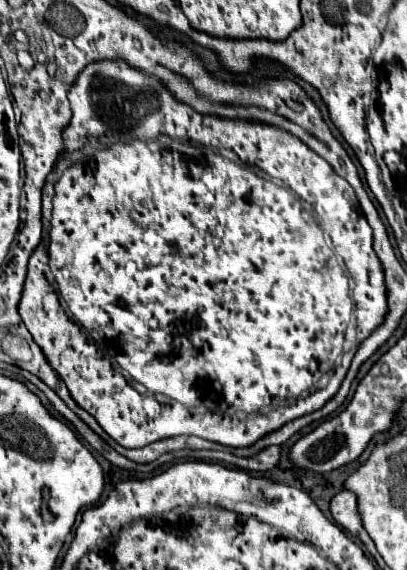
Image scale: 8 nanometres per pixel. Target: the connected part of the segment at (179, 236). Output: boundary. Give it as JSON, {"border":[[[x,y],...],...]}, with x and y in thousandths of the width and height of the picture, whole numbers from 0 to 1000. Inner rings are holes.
{"border":[[[241,105],[241,109],[221,109],[221,112],[216,112],[216,116],[211,116],[211,119],[206,119],[206,123],[201,123],[201,126],[197,126],[197,130],[192,130],[192,133],[187,133],[187,140],[182,140],[182,147],[177,147],[177,151],[172,151],[172,158],[167,158],[167,175],[172,175],[172,186],[177,186],[177,207],[172,207],[172,214],[167,214],[167,218],[162,218],[162,221],[157,221],[157,228],[152,228],[152,246],[157,246],[157,260],[162,260],[162,277],[147,277],[147,281],[143,281],[143,284],[138,284],[138,291],[133,291],[133,312],[128,312],[128,316],[113,316],[113,323],[108,323],[108,330],[103,330],[103,393],[108,393],[108,404],[103,404],[103,421],[113,421],[113,425],[118,425],[118,404],[123,404],[123,432],[118,432],[118,453],[108,453],[108,435],[103,435],[103,432],[88,432],[88,439],[84,439],[84,442],[79,442],[79,449],[74,449],[74,456],[69,456],[69,481],[64,481],[64,495],[59,495],[59,509],[54,509],[54,519],[49,519],[49,530],[44,530],[44,551],[49,551],[49,558],[54,558],[54,565],[59,565],[59,568],[64,568],[64,575],[69,575],[69,582],[74,582],[74,586],[79,586],[79,593],[84,593],[84,600],[88,600],[88,604],[93,604],[93,607],[98,607],[98,614],[103,614],[103,618],[108,618],[108,625],[113,625],[113,632],[118,632],[118,639],[123,639],[123,642],[128,642],[128,649],[133,649],[133,653],[138,653],[138,656],[143,656],[143,660],[147,660],[147,663],[152,663],[152,670],[157,670],[157,674],[162,674],[162,677],[167,677],[167,684],[172,684],[172,695],[177,695],[177,698],[182,698],[182,705],[187,705],[187,709],[192,709],[192,712],[197,712],[197,716],[206,716],[206,719],[211,719],[211,723],[216,723],[216,726],[221,726],[221,730],[226,730],[226,733],[231,733],[231,737],[236,737],[236,740],[241,740],[241,744],[246,744],[246,747],[251,747],[251,754],[256,754],[256,758],[260,758],[260,761],[265,761],[265,765],[270,765],[270,768],[280,768],[280,772],[285,772],[285,775],[290,775],[290,779],[295,779],[295,782],[305,782],[305,786],[354,786],[354,782],[364,782],[364,779],[373,779],[373,775],[383,775],[383,772],[393,772],[393,768],[413,768],[413,765],[437,765],[437,761],[477,761],[477,765],[491,765],[491,768],[501,768],[501,772],[516,772],[516,775],[536,775],[536,779],[545,779],[545,782],[570,782],[570,786],[600,786],[600,782],[604,782],[604,786],[609,786],[609,782],[619,782],[619,779],[624,779],[624,775],[634,775],[634,772],[644,772],[644,768],[649,768],[649,765],[654,765],[654,761],[663,761],[663,758],[668,758],[668,754],[683,754],[683,751],[688,751],[688,747],[698,747],[698,744],[703,744],[703,740],[713,740],[713,737],[727,737],[727,733],[737,733],[737,730],[747,730],[747,726],[762,726],[762,723],[771,723],[771,719],[786,719],[786,716],[791,716],[791,712],[796,712],[796,709],[801,709],[801,705],[806,705],[806,702],[811,702],[811,698],[821,698],[821,691],[826,691],[826,688],[830,688],[830,684],[835,684],[835,674],[840,674],[840,667],[845,667],[845,660],[850,660],[850,653],[855,653],[855,646],[860,646],[860,632],[865,632],[865,628],[845,628],[845,623],[848,623],[848,621],[853,621],[853,619],[860,619],[860,618],[862,618],[862,616],[867,616],[867,614],[870,614],[870,609],[872,609],[872,605],[877,605],[877,612],[880,612],[880,609],[882,609],[882,604],[885,604],[885,602],[887,602],[887,600],[889,600],[889,598],[885,598],[885,596],[894,596],[894,593],[904,593],[904,589],[909,589],[909,586],[914,586],[914,582],[919,582],[919,575],[929,575],[929,572],[934,572],[934,568],[939,568],[939,565],[943,565],[943,554],[948,554],[948,551],[953,551],[953,523],[948,523],[948,498],[943,498],[943,470],[939,470],[939,460],[934,460],[934,456],[929,456],[929,449],[924,449],[924,442],[919,442],[919,435],[914,435],[914,400],[909,400],[909,393],[904,393],[904,389],[899,389],[899,382],[894,382],[894,375],[889,375],[889,368],[885,368],[885,358],[880,358],[880,347],[875,347],[875,340],[870,340],[870,333],[865,333],[865,326],[860,326],[860,323],[855,323],[855,319],[850,319],[850,316],[845,316],[845,312],[840,312],[840,309],[830,309],[830,305],[826,305],[826,302],[821,302],[821,295],[816,295],[816,291],[811,291],[811,288],[806,288],[806,284],[801,284],[801,281],[796,281],[796,277],[786,277],[786,274],[781,274],[781,270],[776,270],[776,267],[771,267],[771,263],[762,263],[762,260],[757,260],[757,256],[752,256],[752,253],[747,253],[747,249],[742,249],[742,246],[732,246],[732,242],[727,242],[727,239],[717,239],[717,235],[713,235],[713,232],[703,232],[703,228],[688,228],[688,225],[678,225],[678,221],[663,221],[663,218],[649,218],[649,214],[634,214],[634,211],[565,211],[565,207],[541,207],[541,204],[501,204],[501,200],[486,200],[486,196],[482,196],[482,193],[477,193],[477,189],[467,189],[467,186],[462,186],[462,182],[452,182],[452,179],[442,179],[442,175],[437,175],[437,172],[432,172],[432,168],[428,168],[428,165],[423,165],[423,161],[418,161],[418,158],[413,158],[413,154],[408,154],[408,151],[403,151],[403,147],[398,147],[398,144],[393,144],[393,140],[388,140],[388,137],[383,137],[383,133],[373,133],[373,130],[354,130],[354,126],[349,126],[349,123],[334,123],[334,119],[329,119],[329,116],[319,116],[319,112],[314,112],[314,109],[305,109],[305,105]],[[216,235],[226,235],[226,239],[243,239],[243,240],[241,240],[241,244],[238,244],[238,246],[241,246],[241,247],[243,247],[243,249],[246,249],[246,251],[248,251],[248,247],[251,247],[251,246],[256,246],[256,244],[258,244],[258,242],[263,242],[263,253],[256,253],[256,254],[253,254],[253,251],[251,251],[251,256],[246,256],[246,261],[243,261],[243,263],[236,263],[236,267],[231,267],[231,274],[226,274],[226,277],[216,277],[216,281],[211,281],[211,284],[206,284],[206,288],[192,288],[192,291],[172,291],[172,281],[167,281],[167,263],[177,263],[177,267],[182,267],[182,263],[197,263],[197,260],[201,260],[201,256],[206,256],[206,253],[211,253],[211,249],[216,249]],[[528,260],[560,260],[560,263],[575,263],[575,267],[580,267],[580,270],[585,270],[585,277],[590,277],[590,282],[592,282],[592,284],[575,284],[575,282],[570,282],[570,281],[563,281],[563,279],[560,279],[560,277],[550,277],[550,274],[545,274],[545,270],[543,270],[543,268],[541,268],[541,265],[543,265],[543,263],[553,263],[553,261],[541,261],[541,263],[531,263],[531,261],[528,261]],[[113,460],[118,460],[118,467],[123,467],[123,477],[128,477],[128,484],[133,484],[133,495],[138,495],[138,502],[143,502],[143,516],[138,516],[138,509],[133,509],[133,502],[128,502],[128,498],[123,498],[123,495],[118,495],[118,488],[113,488]],[[152,539],[155,539],[155,542],[157,542],[157,544],[160,544],[160,546],[162,546],[162,547],[165,547],[165,549],[170,549],[170,551],[172,551],[172,554],[174,554],[174,556],[177,556],[177,558],[182,558],[182,561],[187,561],[187,565],[192,565],[192,568],[197,568],[197,572],[201,572],[201,575],[206,575],[206,582],[211,582],[211,586],[216,586],[216,589],[221,589],[221,593],[226,593],[226,596],[231,596],[231,600],[221,600],[221,596],[216,596],[216,593],[211,593],[211,586],[206,586],[206,582],[201,582],[201,575],[197,575],[197,572],[192,572],[192,568],[187,568],[187,565],[182,565],[182,561],[177,561],[177,558],[172,558],[172,554],[167,554],[167,551],[162,551],[162,547],[157,547],[157,544],[152,544]],[[300,649],[305,649],[305,653],[310,653],[310,660],[314,660],[314,663],[319,663],[319,667],[329,667],[329,670],[339,670],[339,674],[349,674],[349,677],[354,677],[354,681],[359,681],[359,684],[364,684],[364,688],[373,688],[373,691],[403,691],[403,695],[413,695],[413,698],[423,698],[423,702],[432,702],[432,705],[442,705],[442,709],[452,709],[452,712],[506,712],[506,716],[511,716],[511,719],[521,719],[521,723],[531,723],[531,730],[526,730],[526,726],[521,726],[521,723],[511,723],[511,719],[506,719],[506,723],[501,723],[501,726],[482,726],[482,730],[477,730],[477,726],[467,726],[467,719],[462,719],[462,716],[452,716],[452,712],[447,712],[447,716],[442,716],[442,719],[432,719],[432,716],[428,716],[428,712],[413,712],[413,709],[388,709],[388,705],[383,705],[383,702],[378,702],[378,698],[354,698],[354,695],[349,695],[349,691],[339,691],[339,688],[334,688],[334,684],[329,684],[329,681],[324,681],[324,677],[319,677],[319,674],[314,674],[314,670],[310,670],[310,667],[305,667],[305,660],[300,660]],[[806,649],[816,649],[816,656],[806,656],[806,667],[801,667],[801,670],[796,670],[796,677],[781,677],[781,674],[786,674],[786,667],[791,667],[791,663],[796,663],[796,653],[806,653]],[[580,726],[600,726],[600,730],[604,730],[604,737],[585,737],[585,733],[575,733],[575,730],[580,730]]]}

